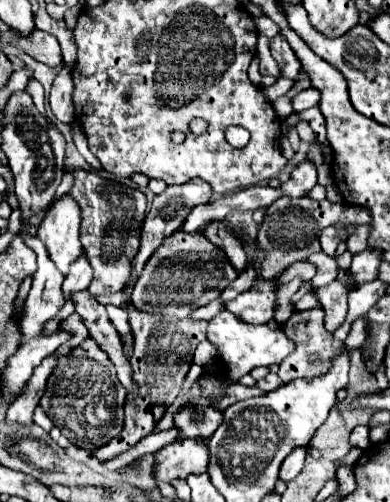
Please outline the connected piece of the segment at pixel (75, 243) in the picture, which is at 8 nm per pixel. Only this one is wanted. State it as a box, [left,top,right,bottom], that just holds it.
[37,195,83,275]

